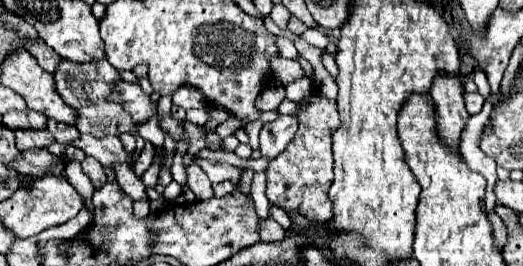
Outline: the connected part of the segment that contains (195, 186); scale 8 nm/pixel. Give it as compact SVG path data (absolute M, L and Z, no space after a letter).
M192 160L186 166L186 176L188 176L188 188L194 192L196 200L208 200L212 198L212 182L206 178L206 172Z

